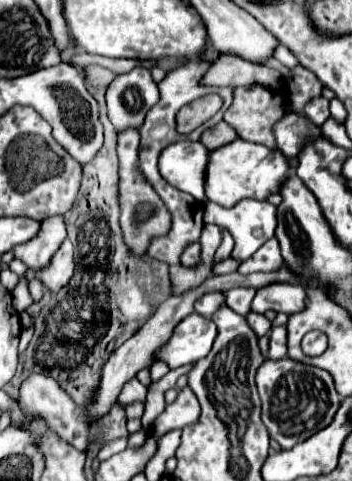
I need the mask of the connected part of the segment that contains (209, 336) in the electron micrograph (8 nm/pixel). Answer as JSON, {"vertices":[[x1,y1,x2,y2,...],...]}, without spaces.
{"vertices":[[191,313,175,327,169,341,157,349,153,359,165,361,171,369,195,363,207,357,215,337,217,337,215,323,207,317,201,317,199,313]]}

